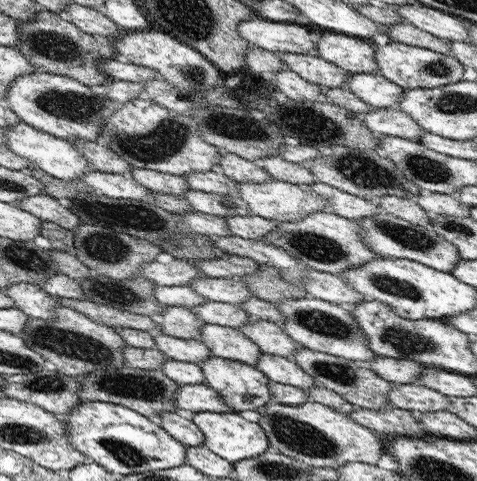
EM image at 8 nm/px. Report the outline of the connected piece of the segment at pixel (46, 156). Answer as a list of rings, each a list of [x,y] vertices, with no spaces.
[[[23,122],[9,125],[2,128],[5,142],[10,152],[29,162],[29,166],[61,180],[73,180],[82,178],[82,176],[91,170],[89,162],[75,150],[71,142],[64,139],[58,139],[56,136],[37,130]]]

